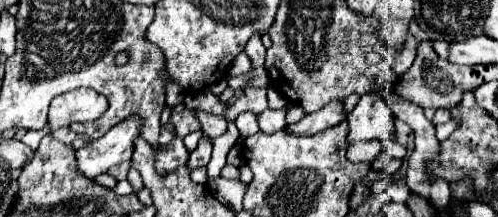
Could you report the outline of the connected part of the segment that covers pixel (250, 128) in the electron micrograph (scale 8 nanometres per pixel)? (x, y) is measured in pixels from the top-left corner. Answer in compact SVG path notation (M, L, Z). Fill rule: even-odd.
M247 110L247 112L241 112L241 114L237 116L235 124L237 124L237 128L239 128L239 134L241 134L243 138L247 138L247 136L253 136L253 134L259 130L259 124L257 124L257 114L255 114L255 112L251 112L251 110Z

